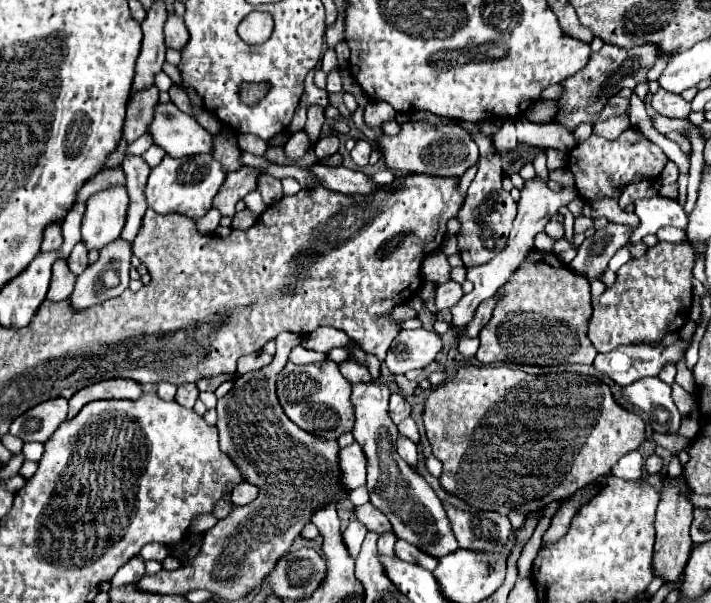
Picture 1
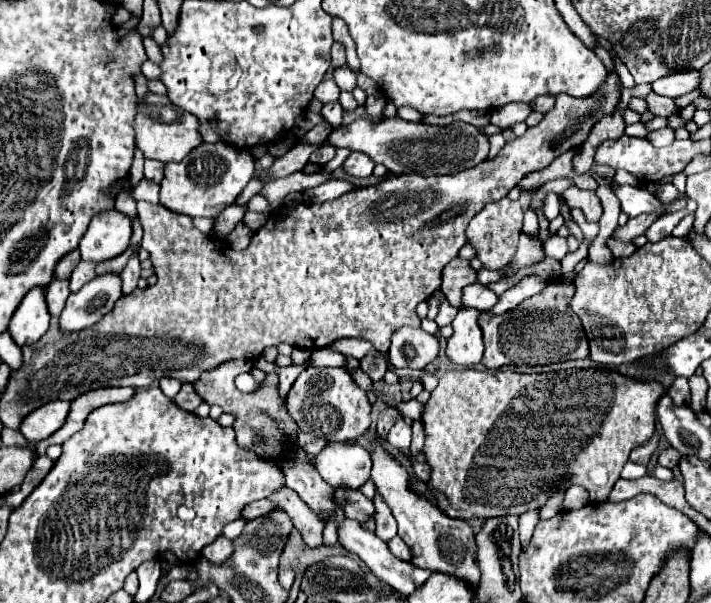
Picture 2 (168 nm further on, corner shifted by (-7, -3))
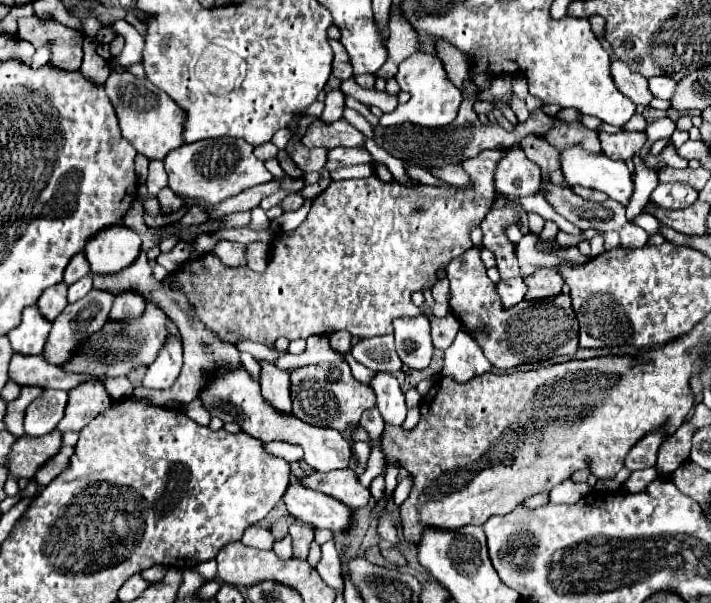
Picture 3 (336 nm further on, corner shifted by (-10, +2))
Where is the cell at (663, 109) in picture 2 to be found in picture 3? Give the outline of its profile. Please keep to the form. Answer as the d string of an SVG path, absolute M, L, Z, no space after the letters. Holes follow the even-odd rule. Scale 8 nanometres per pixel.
M620 59L612 61L612 77L614 77L614 83L618 85L618 89L622 89L622 93L626 93L626 97L630 97L636 105L648 107L650 101L654 99L654 95L650 93L650 87L648 87L648 79L638 73L630 73L628 65L622 63Z

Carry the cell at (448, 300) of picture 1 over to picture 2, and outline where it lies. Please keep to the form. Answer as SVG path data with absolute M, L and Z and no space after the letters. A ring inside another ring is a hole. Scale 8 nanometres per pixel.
M471 284L463 290L463 306L477 310L491 310L499 302L499 296L483 284Z

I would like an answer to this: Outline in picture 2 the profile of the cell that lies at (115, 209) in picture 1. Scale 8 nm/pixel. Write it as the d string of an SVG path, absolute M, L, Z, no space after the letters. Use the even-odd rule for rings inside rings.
M109 210L91 220L85 236L81 238L79 252L83 260L99 264L123 254L129 246L129 240L131 220L117 210Z

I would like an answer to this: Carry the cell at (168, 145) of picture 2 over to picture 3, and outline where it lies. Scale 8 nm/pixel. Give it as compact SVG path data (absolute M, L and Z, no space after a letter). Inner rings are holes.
M112 73L106 79L106 93L118 113L122 137L128 139L138 153L146 155L148 159L162 159L170 149L184 143L186 113L148 79L138 79L132 73Z

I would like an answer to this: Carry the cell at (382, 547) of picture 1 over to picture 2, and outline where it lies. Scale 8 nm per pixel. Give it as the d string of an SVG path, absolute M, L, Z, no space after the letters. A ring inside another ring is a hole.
M379 494L373 498L373 506L375 506L375 524L377 524L375 534L387 542L397 534L397 522L391 514L391 508L383 502L383 498L379 498Z

